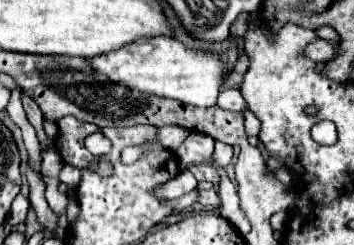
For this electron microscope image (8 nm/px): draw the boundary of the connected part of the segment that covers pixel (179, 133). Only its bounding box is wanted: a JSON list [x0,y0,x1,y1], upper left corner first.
[158,126,188,150]

